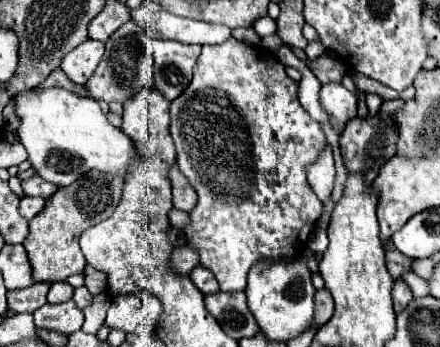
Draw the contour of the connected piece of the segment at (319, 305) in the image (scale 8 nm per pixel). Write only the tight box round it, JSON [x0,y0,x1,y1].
[309,288,333,328]

